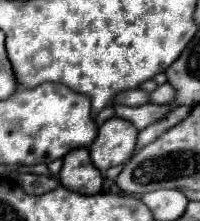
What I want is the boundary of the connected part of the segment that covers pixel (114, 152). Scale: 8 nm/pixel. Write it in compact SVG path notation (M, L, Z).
M111 118L99 128L99 136L89 146L93 164L105 172L111 166L119 166L129 160L137 142L137 130L131 122Z

